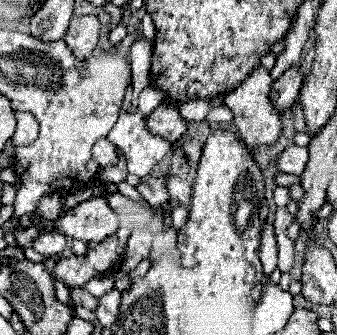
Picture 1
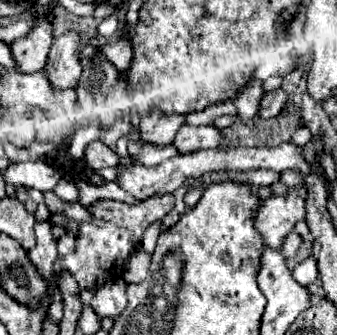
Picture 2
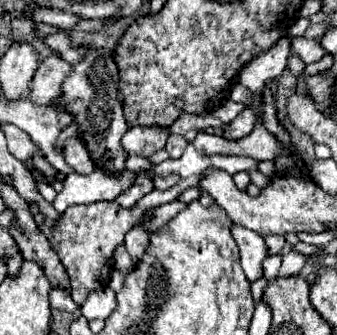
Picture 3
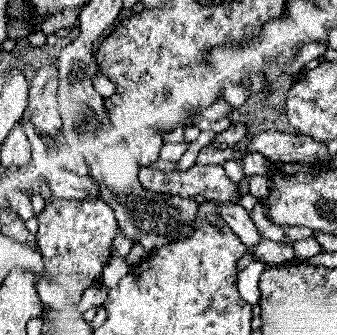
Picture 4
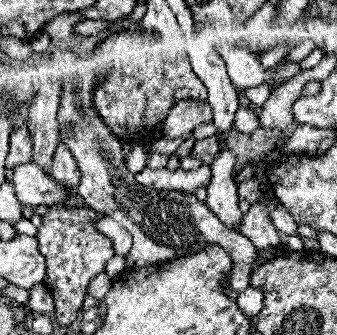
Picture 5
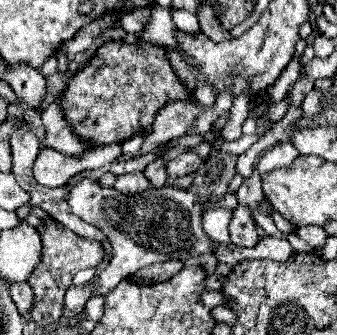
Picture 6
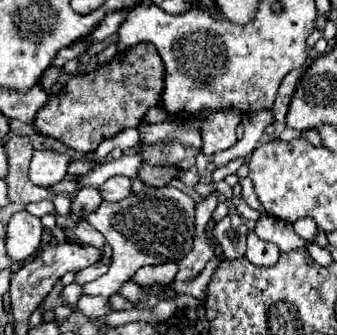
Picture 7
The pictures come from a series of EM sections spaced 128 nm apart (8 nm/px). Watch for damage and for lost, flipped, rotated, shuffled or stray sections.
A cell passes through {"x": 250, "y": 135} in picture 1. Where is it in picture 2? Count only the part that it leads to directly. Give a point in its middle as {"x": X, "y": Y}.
{"x": 247, "y": 102}

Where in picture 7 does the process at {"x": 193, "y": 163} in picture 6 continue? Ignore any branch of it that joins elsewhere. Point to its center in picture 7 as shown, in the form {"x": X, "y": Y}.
{"x": 154, "y": 176}

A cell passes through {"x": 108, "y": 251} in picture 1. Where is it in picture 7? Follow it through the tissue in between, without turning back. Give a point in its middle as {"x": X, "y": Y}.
{"x": 33, "y": 281}

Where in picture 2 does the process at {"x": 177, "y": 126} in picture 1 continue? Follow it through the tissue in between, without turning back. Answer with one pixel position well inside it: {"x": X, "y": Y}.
{"x": 189, "y": 140}

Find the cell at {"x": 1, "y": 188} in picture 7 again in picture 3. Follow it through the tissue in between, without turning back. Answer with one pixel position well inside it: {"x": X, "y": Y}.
{"x": 96, "y": 187}

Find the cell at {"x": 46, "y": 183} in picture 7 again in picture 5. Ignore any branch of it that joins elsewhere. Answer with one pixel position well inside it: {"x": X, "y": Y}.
{"x": 64, "y": 169}

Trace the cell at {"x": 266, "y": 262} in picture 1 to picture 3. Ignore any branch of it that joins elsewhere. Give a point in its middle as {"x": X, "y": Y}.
{"x": 292, "y": 205}

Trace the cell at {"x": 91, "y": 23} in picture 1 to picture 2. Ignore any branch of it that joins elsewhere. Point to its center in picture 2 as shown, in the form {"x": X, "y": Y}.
{"x": 64, "y": 70}

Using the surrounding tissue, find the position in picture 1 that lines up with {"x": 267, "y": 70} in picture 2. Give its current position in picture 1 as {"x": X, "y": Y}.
{"x": 261, "y": 69}

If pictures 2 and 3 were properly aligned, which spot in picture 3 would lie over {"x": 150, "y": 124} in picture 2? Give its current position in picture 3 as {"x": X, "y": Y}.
{"x": 146, "y": 127}

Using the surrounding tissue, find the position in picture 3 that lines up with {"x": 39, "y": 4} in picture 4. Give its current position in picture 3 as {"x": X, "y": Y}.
{"x": 37, "y": 3}

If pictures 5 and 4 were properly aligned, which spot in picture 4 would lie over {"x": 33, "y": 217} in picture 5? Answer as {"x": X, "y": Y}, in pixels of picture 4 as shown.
{"x": 32, "y": 211}

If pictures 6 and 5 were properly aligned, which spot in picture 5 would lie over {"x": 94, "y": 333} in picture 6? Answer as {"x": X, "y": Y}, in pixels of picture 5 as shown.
{"x": 102, "y": 330}

